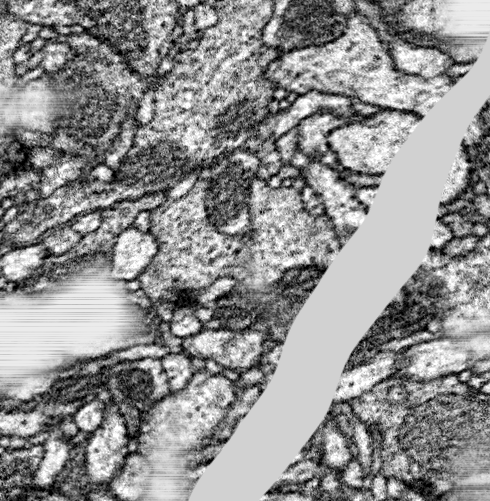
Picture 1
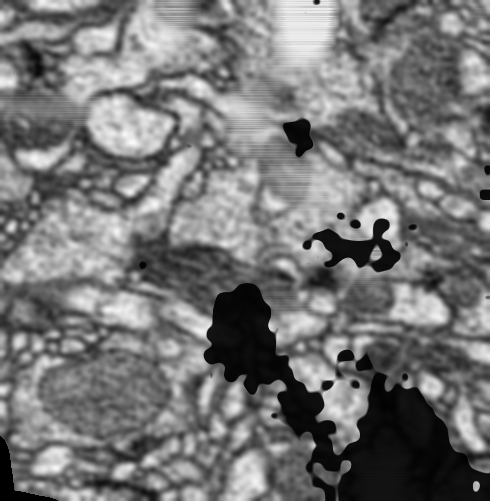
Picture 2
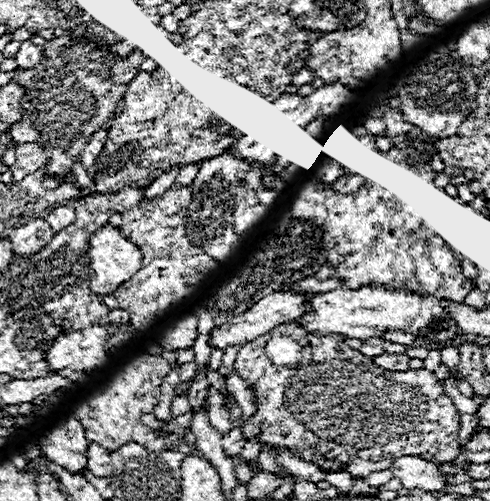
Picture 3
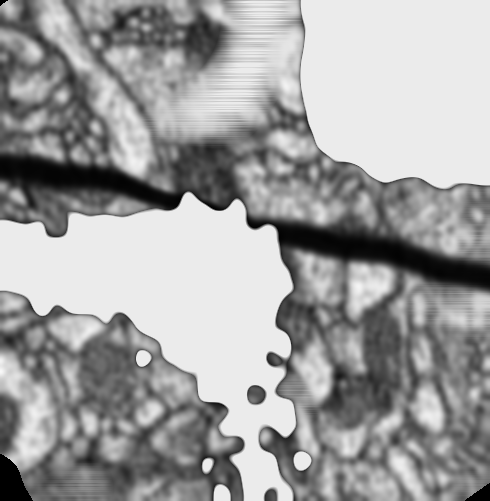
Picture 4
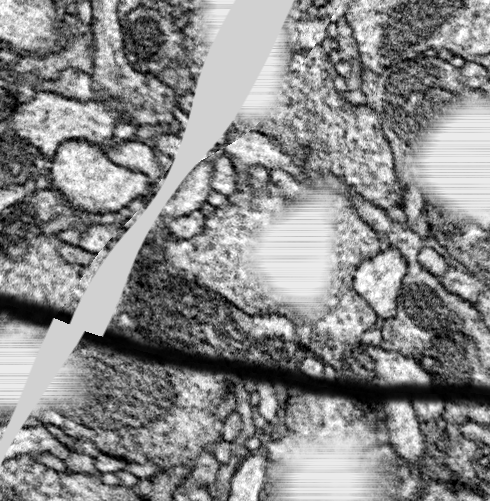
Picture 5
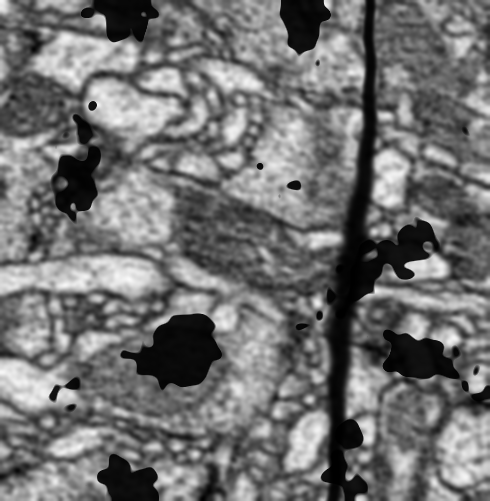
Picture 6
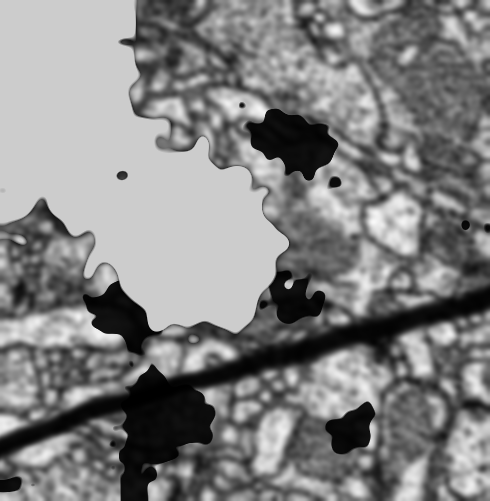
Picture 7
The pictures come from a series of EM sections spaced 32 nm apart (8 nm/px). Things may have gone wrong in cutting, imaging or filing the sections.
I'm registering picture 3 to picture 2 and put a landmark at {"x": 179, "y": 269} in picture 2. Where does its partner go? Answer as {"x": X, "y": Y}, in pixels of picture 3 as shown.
{"x": 274, "y": 263}

